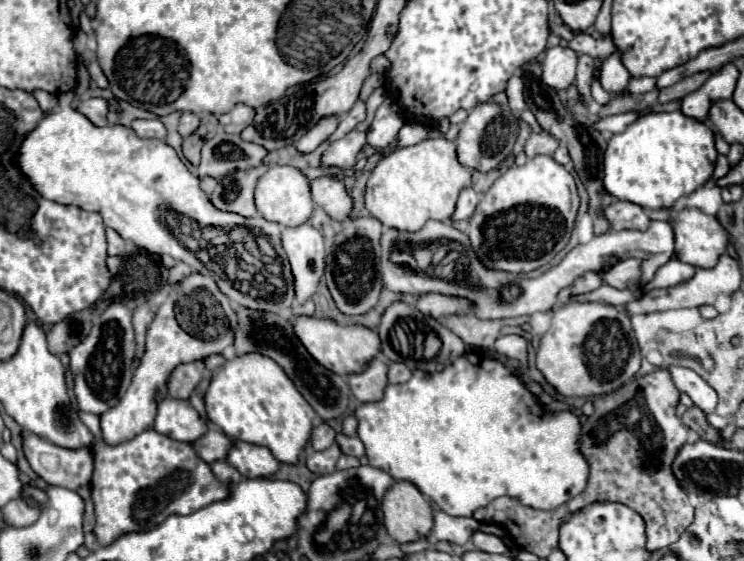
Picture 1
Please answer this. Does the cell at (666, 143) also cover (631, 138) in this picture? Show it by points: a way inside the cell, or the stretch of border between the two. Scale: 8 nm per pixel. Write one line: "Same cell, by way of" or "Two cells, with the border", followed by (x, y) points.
Same cell, by way of (658, 134), (632, 138)

